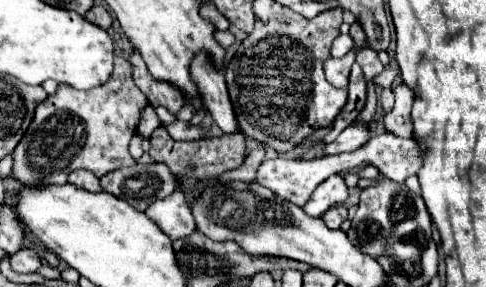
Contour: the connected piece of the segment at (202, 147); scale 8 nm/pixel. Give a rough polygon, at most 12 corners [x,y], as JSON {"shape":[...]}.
{"shape":[[160,126],[148,154],[200,194],[246,158],[244,136],[176,142]]}

